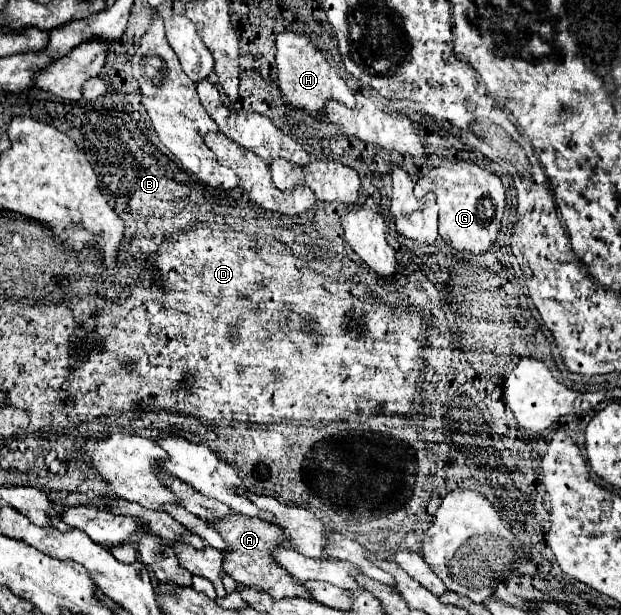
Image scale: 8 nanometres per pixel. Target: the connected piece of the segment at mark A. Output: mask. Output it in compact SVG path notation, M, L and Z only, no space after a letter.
M226 515L220 517L212 523L208 523L210 529L218 531L222 535L222 539L228 543L228 549L224 551L224 571L240 585L244 587L254 587L260 591L270 593L274 599L284 599L284 597L306 597L310 599L310 595L304 591L304 587L286 571L282 571L282 567L278 567L276 563L272 563L270 549L274 547L282 547L282 531L278 531L278 527L274 527L274 523L262 521L262 519L252 519L246 515Z

